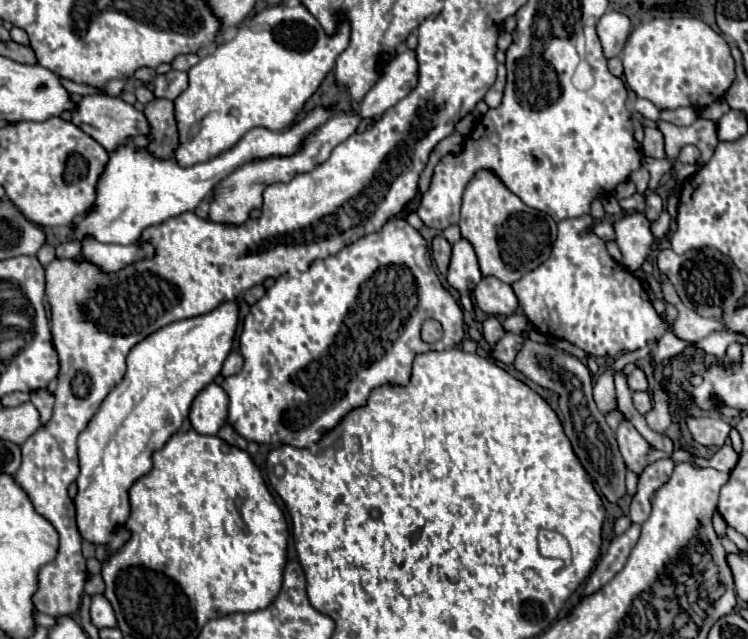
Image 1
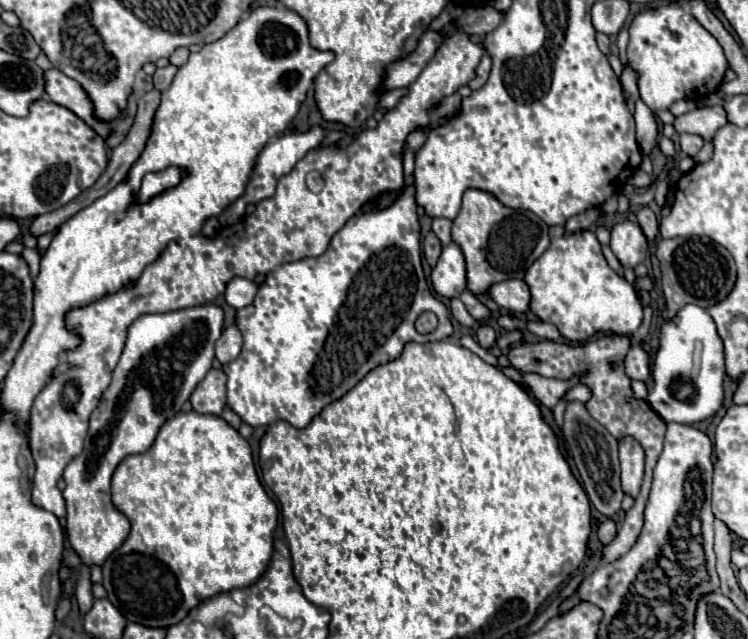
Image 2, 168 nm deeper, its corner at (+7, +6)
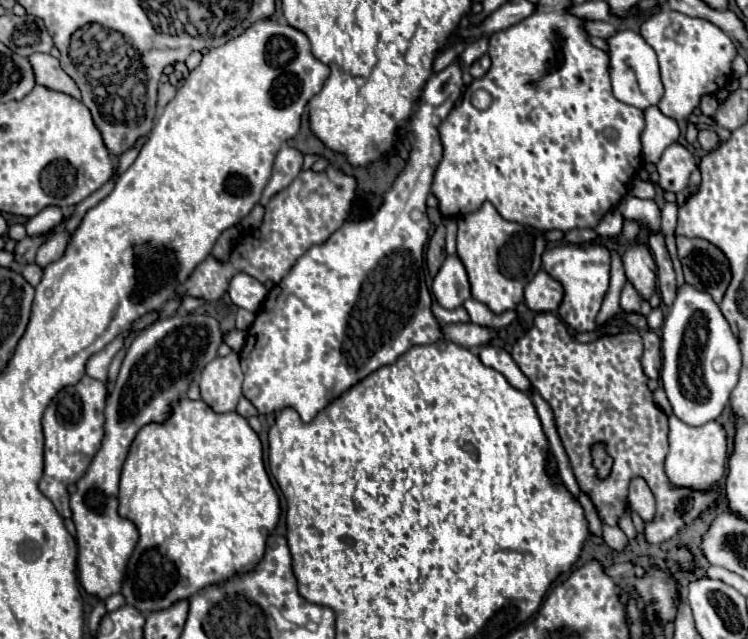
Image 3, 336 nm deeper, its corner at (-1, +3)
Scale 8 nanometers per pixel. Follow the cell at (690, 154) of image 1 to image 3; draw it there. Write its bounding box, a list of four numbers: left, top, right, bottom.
[698,131,718,153]

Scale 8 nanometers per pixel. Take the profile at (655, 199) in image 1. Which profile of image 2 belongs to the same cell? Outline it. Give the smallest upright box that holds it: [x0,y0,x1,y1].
[636,208,658,244]

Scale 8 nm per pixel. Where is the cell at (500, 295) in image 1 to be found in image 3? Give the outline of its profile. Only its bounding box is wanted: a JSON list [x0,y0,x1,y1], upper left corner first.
[524,271,562,313]

